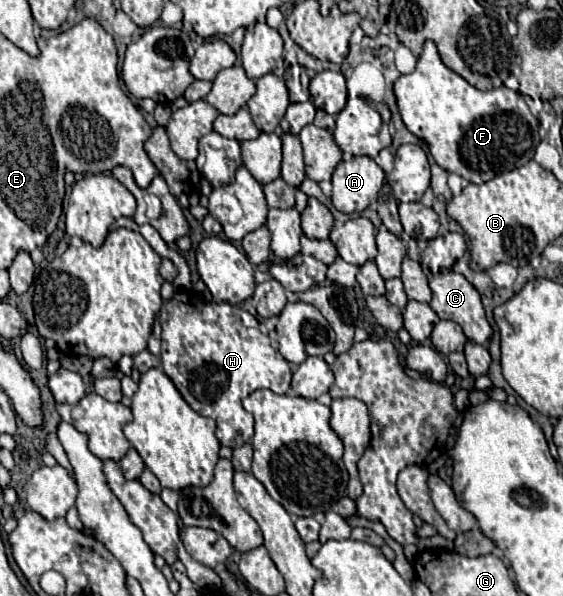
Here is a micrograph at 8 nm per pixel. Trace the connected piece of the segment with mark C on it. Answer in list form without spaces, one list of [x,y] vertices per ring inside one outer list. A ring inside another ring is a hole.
[[[445,270],[441,272],[439,276],[435,276],[431,282],[429,282],[431,290],[433,290],[433,300],[431,300],[431,308],[437,312],[439,318],[443,320],[455,320],[461,324],[465,336],[477,344],[487,344],[491,334],[493,334],[493,328],[489,326],[487,322],[487,316],[485,316],[485,308],[483,308],[483,302],[481,302],[481,294],[477,292],[477,288],[463,276],[463,274],[457,274],[453,270]]]

